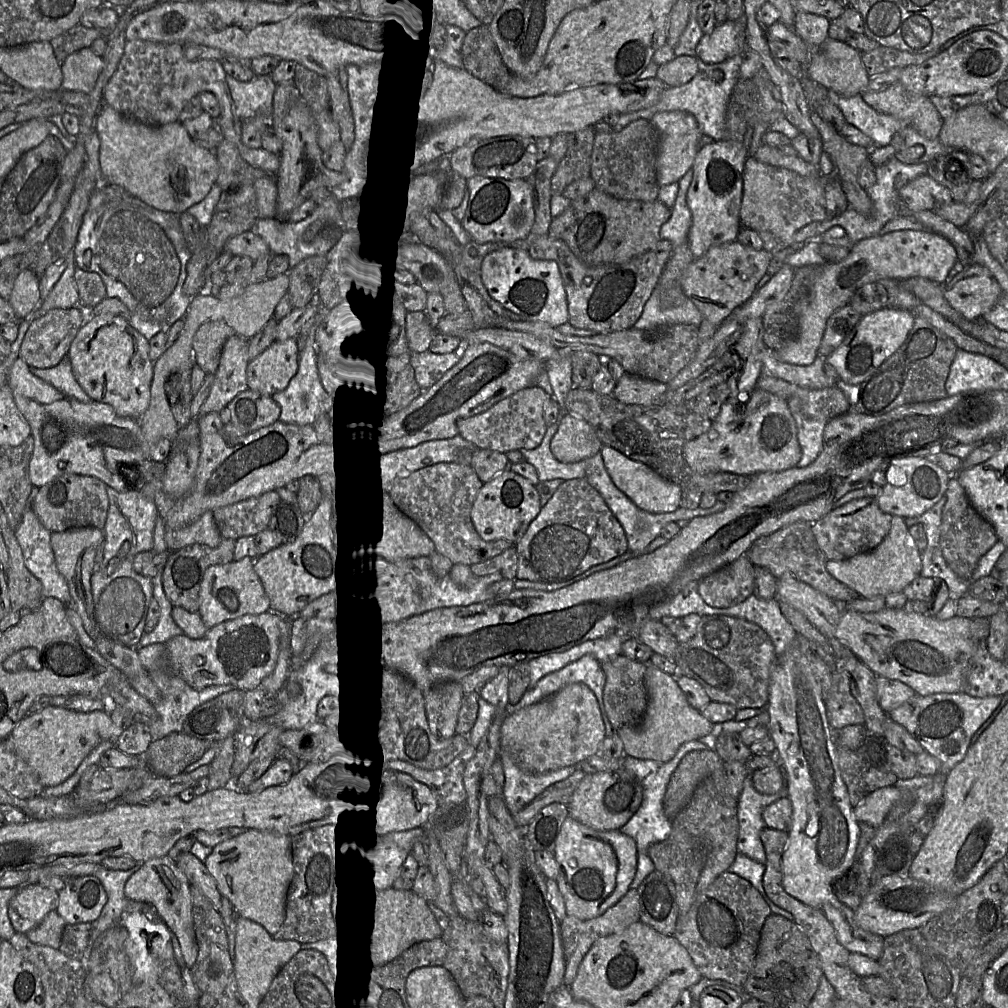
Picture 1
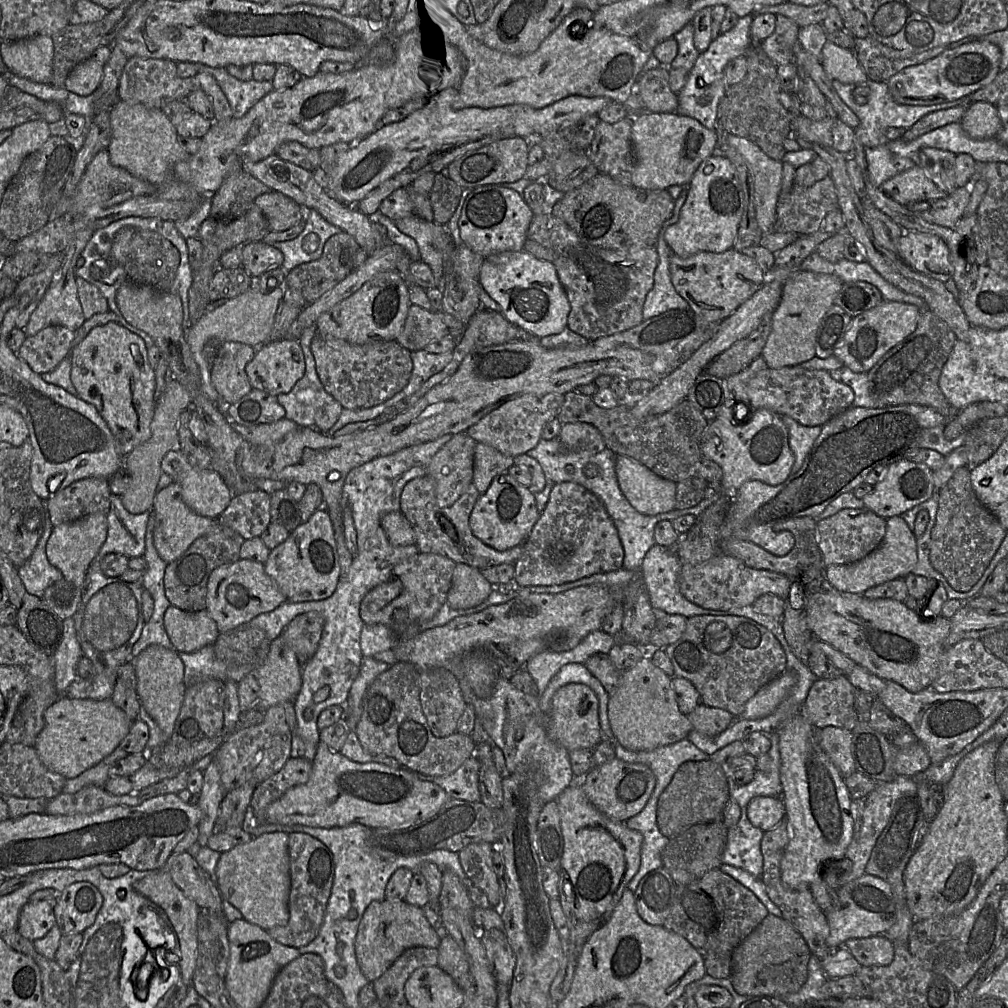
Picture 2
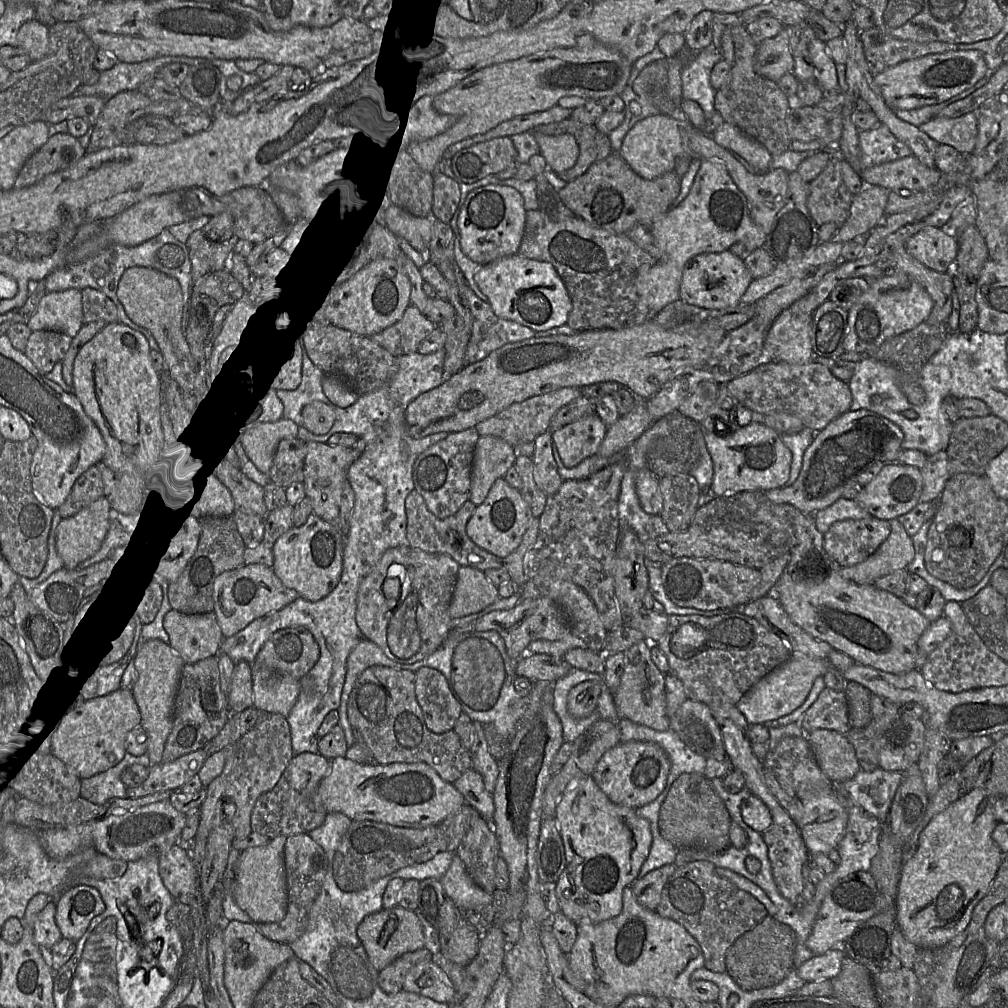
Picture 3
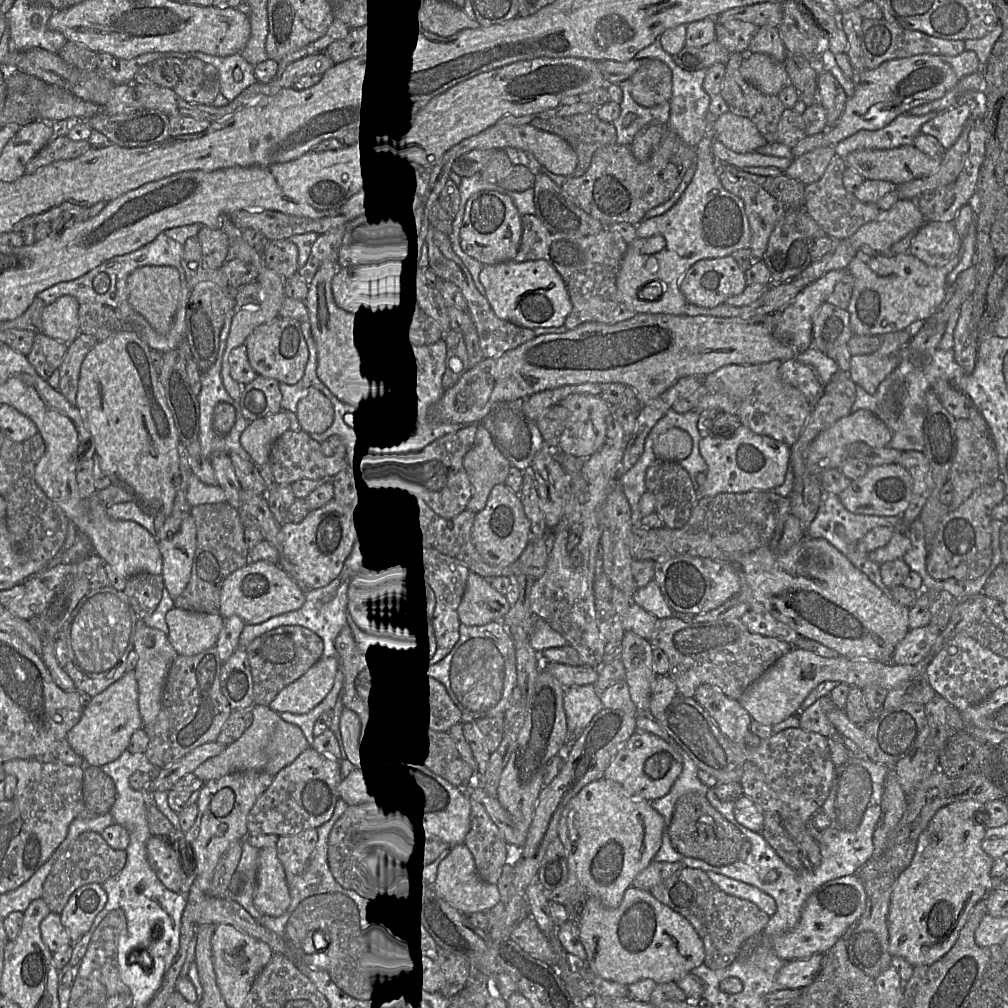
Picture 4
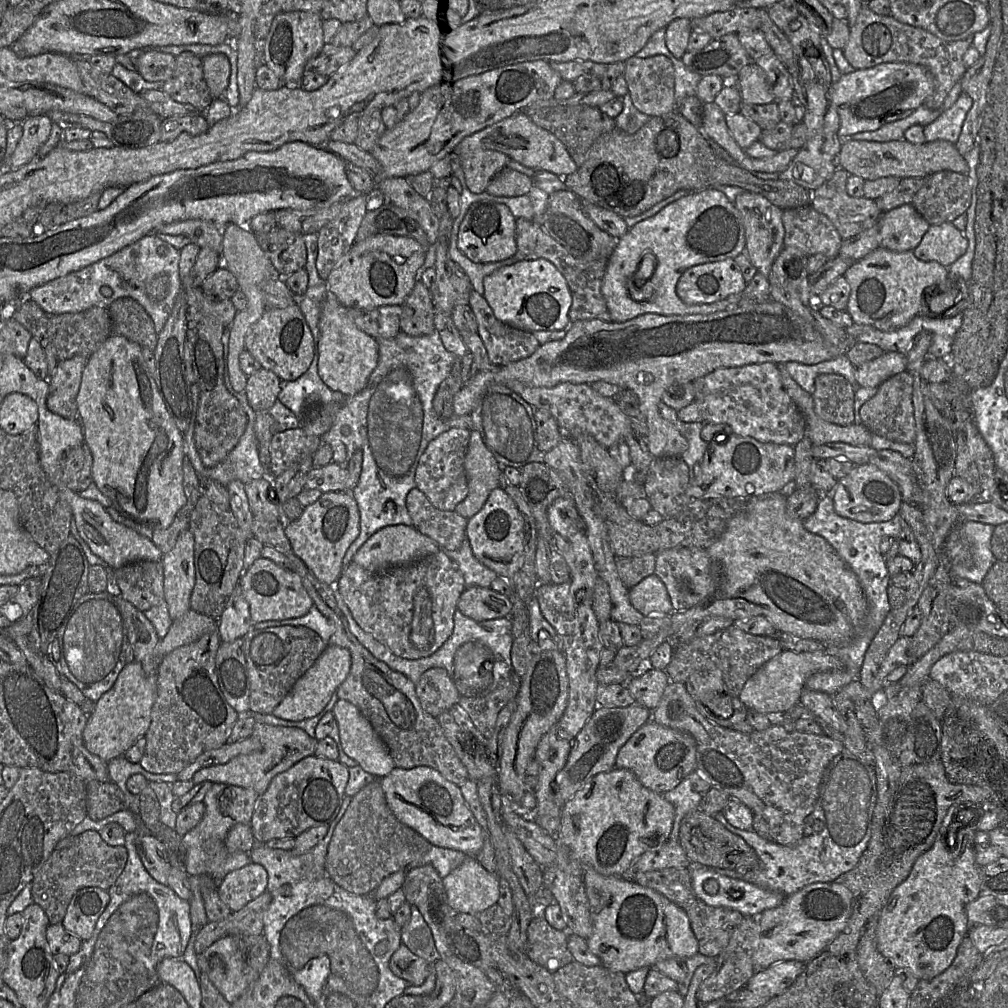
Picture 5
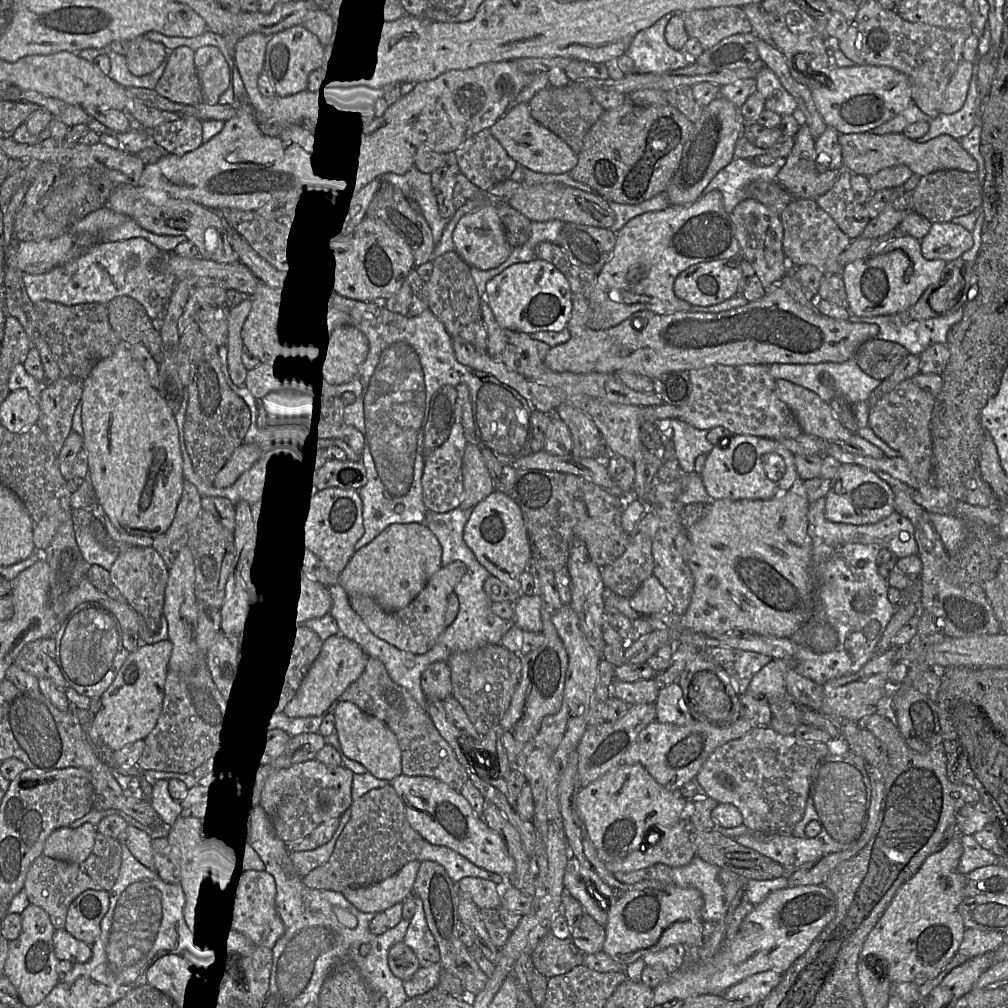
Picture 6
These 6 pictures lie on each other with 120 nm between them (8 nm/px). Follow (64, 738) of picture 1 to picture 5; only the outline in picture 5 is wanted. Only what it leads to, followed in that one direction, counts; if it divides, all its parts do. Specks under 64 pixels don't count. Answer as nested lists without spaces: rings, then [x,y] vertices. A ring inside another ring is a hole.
[[[138,661],[128,663],[119,674],[113,687],[98,699],[93,712],[87,715],[87,724],[83,731],[83,741],[87,750],[105,762],[124,756],[124,753],[148,731],[151,724],[152,707],[157,696],[158,675],[147,675]]]

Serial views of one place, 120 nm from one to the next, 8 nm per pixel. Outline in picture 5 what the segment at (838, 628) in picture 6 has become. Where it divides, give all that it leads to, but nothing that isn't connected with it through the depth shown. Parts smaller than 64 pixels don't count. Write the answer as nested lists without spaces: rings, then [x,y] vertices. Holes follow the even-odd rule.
[[[830,495],[819,499],[816,510],[803,520],[803,523],[808,532],[822,536],[855,573],[867,600],[866,617],[853,639],[843,645],[826,646],[826,653],[837,657],[844,668],[814,673],[806,681],[808,689],[834,695],[852,680],[859,678],[865,653],[892,609],[887,592],[891,584],[891,576],[887,570],[885,555],[879,550],[881,539],[884,536],[897,539],[899,541],[899,554],[909,558],[915,566],[921,560],[921,550],[912,530],[901,515],[897,514],[885,522],[861,523],[838,515],[834,510],[833,497]]]

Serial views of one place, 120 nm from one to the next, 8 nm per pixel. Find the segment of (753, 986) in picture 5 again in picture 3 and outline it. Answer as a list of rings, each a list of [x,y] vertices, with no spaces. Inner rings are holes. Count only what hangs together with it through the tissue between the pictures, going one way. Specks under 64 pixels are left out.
[[[840,947],[833,948],[821,955],[814,955],[796,969],[797,974],[807,982],[831,980],[841,970],[845,953]]]

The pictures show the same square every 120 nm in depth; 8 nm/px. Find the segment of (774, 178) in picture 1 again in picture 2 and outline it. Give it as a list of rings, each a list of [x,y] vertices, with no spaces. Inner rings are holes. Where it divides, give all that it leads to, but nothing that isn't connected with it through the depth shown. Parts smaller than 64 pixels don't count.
[[[830,175],[817,180],[810,187],[793,185],[789,192],[781,192],[776,205],[774,231],[779,233],[796,232],[807,235],[820,230],[825,216],[839,208],[836,188]]]

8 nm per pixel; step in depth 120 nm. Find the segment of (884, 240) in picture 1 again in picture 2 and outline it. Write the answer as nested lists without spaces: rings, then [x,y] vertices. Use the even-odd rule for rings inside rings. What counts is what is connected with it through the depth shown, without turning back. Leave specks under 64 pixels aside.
[[[904,231],[897,242],[896,254],[918,273],[942,282],[952,277],[949,248],[945,241],[935,234]],[[795,272],[783,286],[780,303],[772,315],[770,333],[762,350],[769,368],[797,366],[816,356],[816,335],[826,312],[834,305],[843,281],[832,274]]]

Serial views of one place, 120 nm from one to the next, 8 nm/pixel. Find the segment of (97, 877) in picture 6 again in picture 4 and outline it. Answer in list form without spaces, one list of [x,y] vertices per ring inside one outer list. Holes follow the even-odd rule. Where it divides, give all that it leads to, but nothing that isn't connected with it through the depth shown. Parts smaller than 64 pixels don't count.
[[[93,831],[85,832],[71,843],[54,863],[43,884],[42,899],[50,912],[60,915],[70,896],[77,889],[87,884],[102,885],[122,871],[126,859],[126,851],[112,849],[101,834]]]

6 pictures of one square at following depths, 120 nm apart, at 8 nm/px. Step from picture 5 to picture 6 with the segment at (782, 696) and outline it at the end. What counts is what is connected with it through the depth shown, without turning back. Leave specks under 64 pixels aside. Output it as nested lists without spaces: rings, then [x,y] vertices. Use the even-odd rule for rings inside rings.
[[[773,658],[754,675],[746,693],[764,697],[768,701],[784,695],[787,692],[784,674],[793,667],[793,663],[793,658]]]

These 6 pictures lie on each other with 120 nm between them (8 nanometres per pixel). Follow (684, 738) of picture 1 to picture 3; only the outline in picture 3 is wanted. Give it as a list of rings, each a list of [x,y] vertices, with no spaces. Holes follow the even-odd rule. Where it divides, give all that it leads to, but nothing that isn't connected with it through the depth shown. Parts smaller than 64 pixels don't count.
[[[646,640],[640,641],[624,652],[625,666],[620,684],[613,693],[613,701],[620,719],[626,718],[657,731],[666,731],[669,729],[670,717],[666,707],[665,675],[651,659],[651,645]]]

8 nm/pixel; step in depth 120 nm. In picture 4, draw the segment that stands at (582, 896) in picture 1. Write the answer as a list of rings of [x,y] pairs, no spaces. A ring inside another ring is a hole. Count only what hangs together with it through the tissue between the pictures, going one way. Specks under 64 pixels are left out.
[[[604,777],[588,783],[569,800],[561,813],[557,837],[565,849],[568,878],[563,885],[546,891],[547,900],[569,905],[577,902],[582,895],[583,898],[593,896],[605,907],[617,908],[626,889],[658,852],[664,830],[663,816],[651,806],[651,802],[631,796],[621,784]]]

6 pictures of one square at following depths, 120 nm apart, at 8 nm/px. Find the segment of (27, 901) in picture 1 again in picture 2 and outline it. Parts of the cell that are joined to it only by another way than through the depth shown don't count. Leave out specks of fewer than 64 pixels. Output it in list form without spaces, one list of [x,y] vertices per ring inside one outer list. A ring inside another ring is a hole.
[[[57,897],[27,902],[21,909],[17,931],[24,938],[34,941],[43,938],[56,924],[54,907]]]

